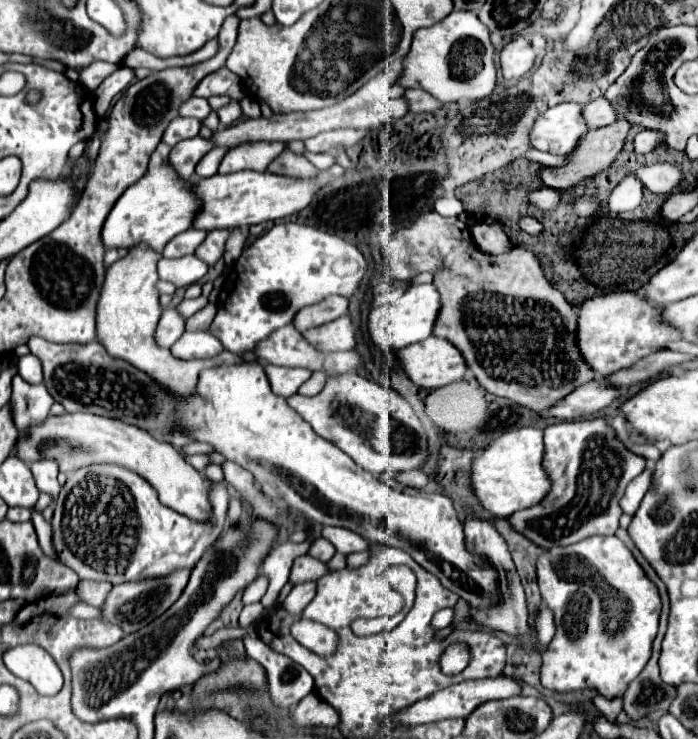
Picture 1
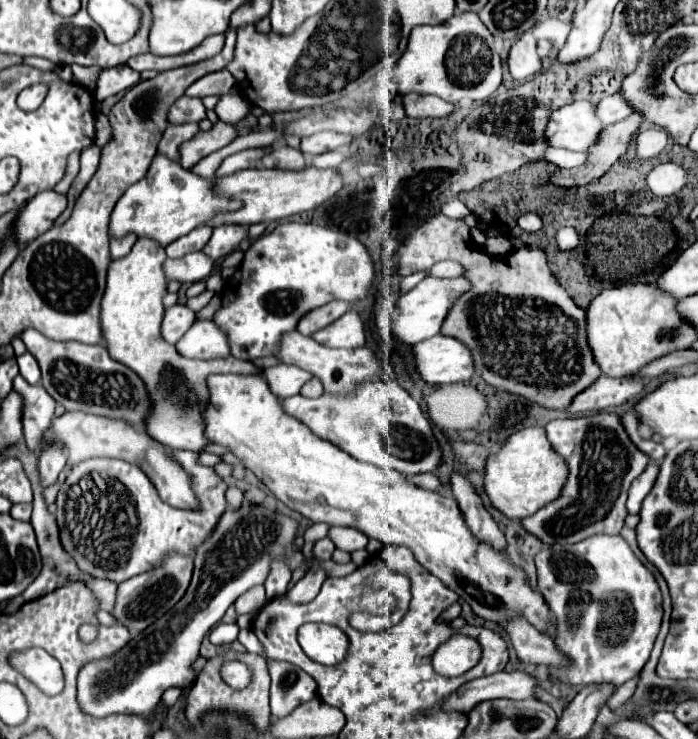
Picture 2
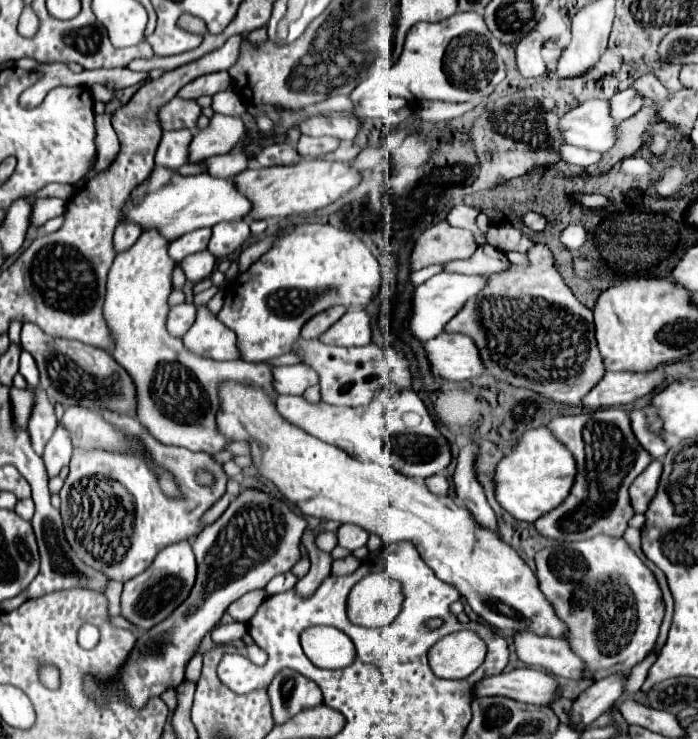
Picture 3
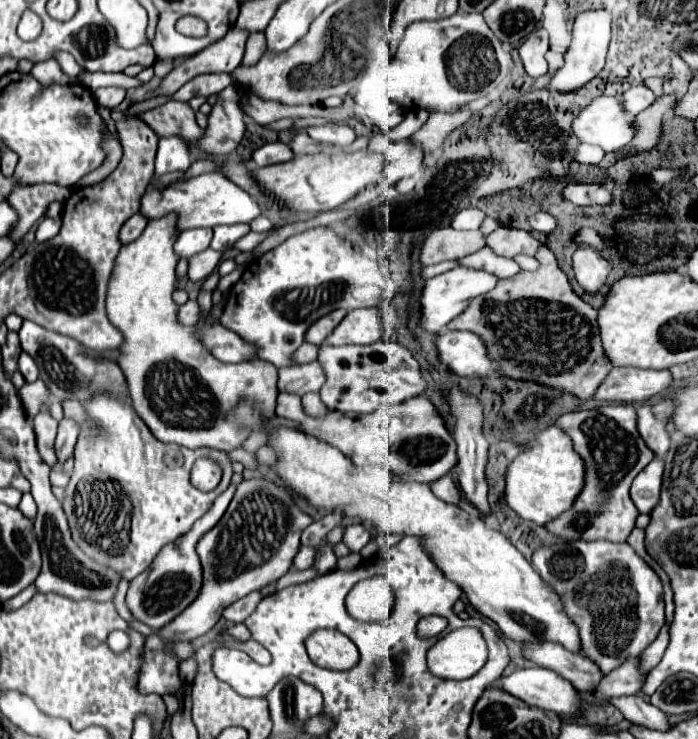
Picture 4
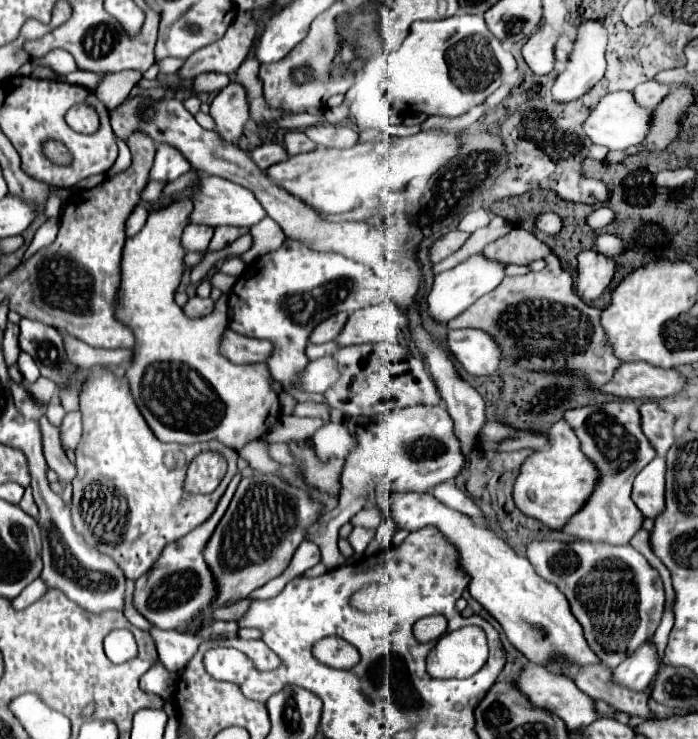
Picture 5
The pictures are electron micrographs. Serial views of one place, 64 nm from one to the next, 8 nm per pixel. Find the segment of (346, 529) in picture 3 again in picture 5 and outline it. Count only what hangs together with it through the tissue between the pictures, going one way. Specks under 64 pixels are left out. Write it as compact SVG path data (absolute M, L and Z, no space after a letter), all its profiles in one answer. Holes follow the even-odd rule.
M356 526L356 528L352 528L348 542L350 542L350 546L354 548L356 554L364 554L364 550L366 550L366 546L372 538L374 538L374 530L366 530L366 528Z

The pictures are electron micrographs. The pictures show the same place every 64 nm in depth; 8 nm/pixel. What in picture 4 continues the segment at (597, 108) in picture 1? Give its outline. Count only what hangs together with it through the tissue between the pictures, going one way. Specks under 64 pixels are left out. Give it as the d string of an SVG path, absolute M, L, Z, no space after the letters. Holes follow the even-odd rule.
M642 84L626 90L626 92L620 96L620 104L622 104L624 112L628 112L628 114L632 114L632 116L638 114L640 110L644 110L644 108L646 108L648 104L652 104L652 102L654 102L652 90L648 90L648 88L642 86Z

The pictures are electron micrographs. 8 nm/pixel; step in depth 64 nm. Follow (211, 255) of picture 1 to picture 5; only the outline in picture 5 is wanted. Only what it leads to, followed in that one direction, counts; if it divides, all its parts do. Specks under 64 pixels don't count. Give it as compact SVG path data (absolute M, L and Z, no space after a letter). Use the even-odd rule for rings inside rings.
M220 226L214 228L214 238L210 242L210 250L222 250L226 246L230 246L236 238L248 234L248 228L236 228L236 226Z

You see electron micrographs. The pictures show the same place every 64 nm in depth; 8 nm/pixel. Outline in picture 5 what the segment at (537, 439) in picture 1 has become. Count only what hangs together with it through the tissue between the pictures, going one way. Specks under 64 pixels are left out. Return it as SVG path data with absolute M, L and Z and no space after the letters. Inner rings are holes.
M564 420L556 422L548 430L548 446L550 448L534 450L522 462L512 488L512 500L516 508L522 510L522 514L526 514L528 518L540 520L542 524L560 530L592 494L592 488L598 480L598 472L592 462L582 454L574 430Z

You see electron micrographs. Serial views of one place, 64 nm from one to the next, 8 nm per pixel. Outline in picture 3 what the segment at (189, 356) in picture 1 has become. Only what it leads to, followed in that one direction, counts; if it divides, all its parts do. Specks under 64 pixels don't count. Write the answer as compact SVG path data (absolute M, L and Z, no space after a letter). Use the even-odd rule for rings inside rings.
M200 306L198 318L192 328L182 336L184 346L192 354L200 354L212 360L236 360L240 358L236 348L236 334L226 328L206 306Z

